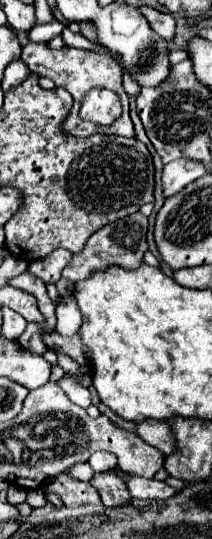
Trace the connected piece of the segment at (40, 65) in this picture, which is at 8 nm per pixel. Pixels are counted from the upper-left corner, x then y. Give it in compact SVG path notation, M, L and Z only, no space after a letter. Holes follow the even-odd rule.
M28 42L22 50L22 62L30 68L30 72L36 72L40 76L46 76L50 78L56 86L62 86L66 88L72 98L74 98L74 104L66 116L66 120L62 122L62 132L70 134L70 136L78 136L78 138L86 138L94 132L102 132L102 134L118 134L118 136L128 136L132 138L134 136L134 126L132 126L132 120L130 120L130 114L128 114L128 94L124 92L124 86L122 86L122 70L120 66L114 62L114 58L110 58L108 54L98 54L98 52L90 52L90 50L80 50L80 48L70 48L70 46L64 46L64 48L50 48L46 42L42 44L36 44L36 42ZM92 88L108 88L112 92L116 92L122 100L122 106L124 106L124 112L122 112L122 118L118 118L114 124L110 126L100 126L100 124L92 124L92 122L84 122L78 118L78 110L80 110L80 100L92 90Z

